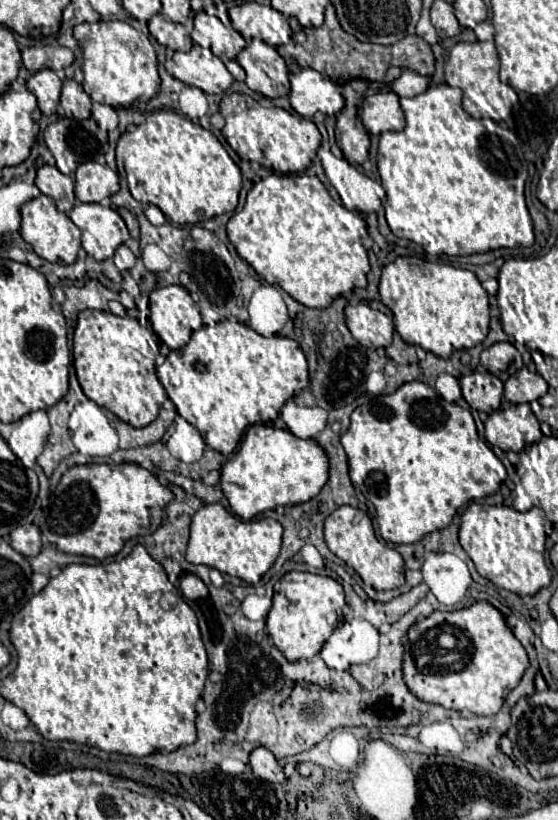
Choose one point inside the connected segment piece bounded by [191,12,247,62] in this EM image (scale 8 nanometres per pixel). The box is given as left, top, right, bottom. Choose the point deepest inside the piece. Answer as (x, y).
(225, 43)

